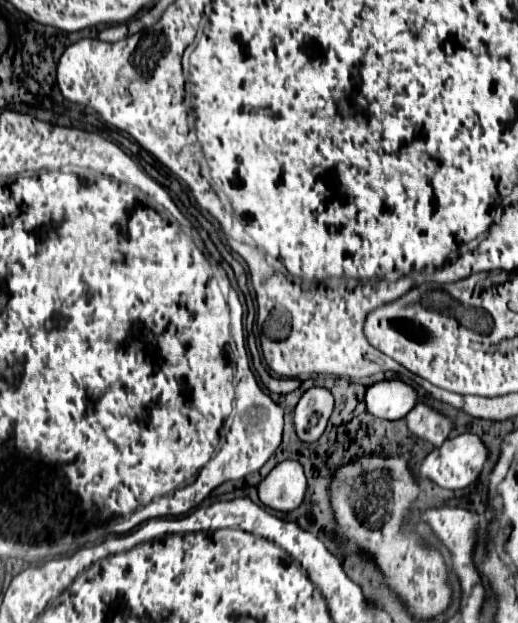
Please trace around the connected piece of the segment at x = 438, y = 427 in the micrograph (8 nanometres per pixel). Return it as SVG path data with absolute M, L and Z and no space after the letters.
M416 404L404 420L406 420L408 430L414 436L434 444L436 448L440 448L440 444L444 444L444 440L450 434L450 428L452 428L452 422L448 418L434 412L426 404Z

